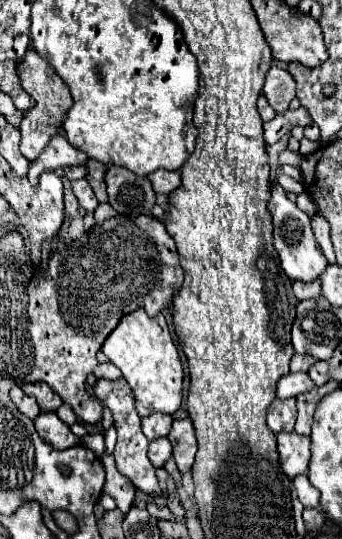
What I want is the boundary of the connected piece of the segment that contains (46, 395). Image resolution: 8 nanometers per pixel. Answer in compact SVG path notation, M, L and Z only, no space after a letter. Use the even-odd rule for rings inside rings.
M28 383L22 387L26 395L34 395L38 405L40 405L40 411L58 411L58 407L62 405L62 399L46 385L46 383Z

